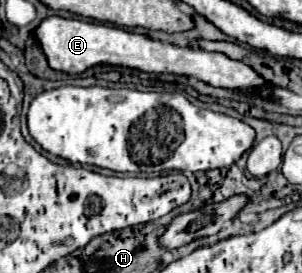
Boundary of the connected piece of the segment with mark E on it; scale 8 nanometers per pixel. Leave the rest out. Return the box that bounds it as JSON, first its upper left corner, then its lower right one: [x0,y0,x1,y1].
[35,16,265,92]

